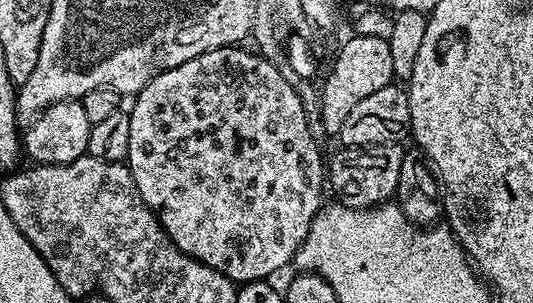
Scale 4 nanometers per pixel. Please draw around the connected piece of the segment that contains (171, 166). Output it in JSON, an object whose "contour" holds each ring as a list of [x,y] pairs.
{"contour":[[[241,46],[216,48],[159,74],[142,92],[136,93],[134,100],[137,101],[133,108],[128,109],[131,138],[127,142],[127,163],[143,202],[157,215],[157,221],[161,223],[163,230],[183,254],[211,266],[216,272],[222,272],[234,282],[269,280],[288,260],[290,263],[296,257],[301,243],[311,230],[311,222],[323,207],[321,191],[326,191],[327,188],[327,164],[323,156],[321,160],[317,140],[313,137],[314,125],[303,108],[303,102],[271,62],[256,51],[244,52],[243,49]]]}

